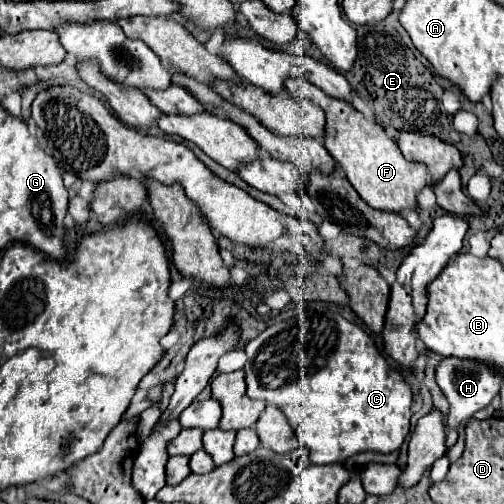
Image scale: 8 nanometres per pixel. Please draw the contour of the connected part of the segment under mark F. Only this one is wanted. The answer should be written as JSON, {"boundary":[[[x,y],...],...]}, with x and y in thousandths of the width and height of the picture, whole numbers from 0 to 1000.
{"boundary":[[[571,151],[563,171],[575,187],[611,194],[647,222],[647,262],[639,270],[643,290],[659,306],[659,313],[675,321],[690,361],[702,369],[722,401],[730,401],[738,413],[774,421],[825,413],[825,385],[845,369],[845,357],[853,353],[853,341],[841,325],[821,325],[817,317],[806,317],[786,282],[758,258],[758,250],[730,238],[690,202],[643,190],[643,183],[615,167],[615,159],[599,159],[599,151]]]}

